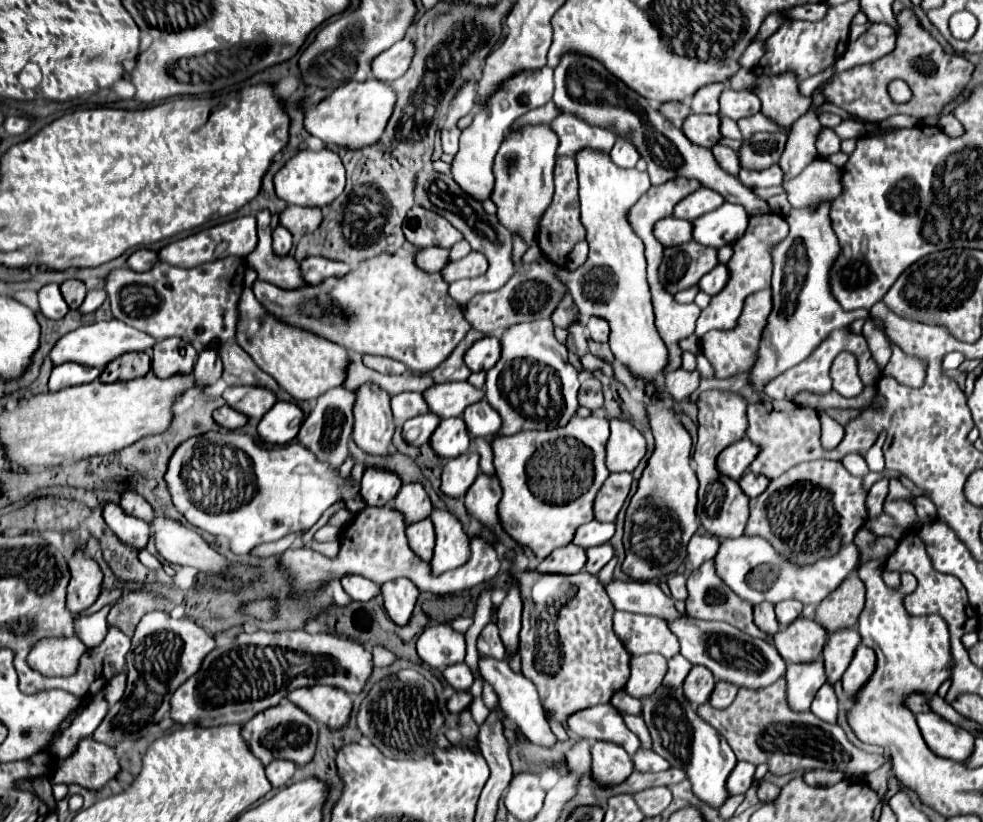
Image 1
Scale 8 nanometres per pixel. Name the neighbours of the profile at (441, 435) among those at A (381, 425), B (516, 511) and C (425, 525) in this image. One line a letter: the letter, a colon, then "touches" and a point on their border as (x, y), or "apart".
A: apart
B: apart
C: apart

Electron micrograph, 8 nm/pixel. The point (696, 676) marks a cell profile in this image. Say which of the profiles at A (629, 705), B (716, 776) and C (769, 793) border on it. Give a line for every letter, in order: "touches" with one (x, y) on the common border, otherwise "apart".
A: apart
B: touches (687, 697)
C: apart

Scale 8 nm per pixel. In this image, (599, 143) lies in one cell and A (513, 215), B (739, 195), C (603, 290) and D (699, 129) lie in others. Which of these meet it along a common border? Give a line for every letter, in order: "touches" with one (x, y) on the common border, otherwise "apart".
A: touches (556, 137)
B: touches (589, 123)
C: touches (593, 150)
D: apart

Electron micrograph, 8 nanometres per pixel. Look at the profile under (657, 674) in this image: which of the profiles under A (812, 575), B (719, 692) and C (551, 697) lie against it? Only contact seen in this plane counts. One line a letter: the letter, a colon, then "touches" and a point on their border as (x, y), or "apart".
A: apart
B: apart
C: touches (629, 673)

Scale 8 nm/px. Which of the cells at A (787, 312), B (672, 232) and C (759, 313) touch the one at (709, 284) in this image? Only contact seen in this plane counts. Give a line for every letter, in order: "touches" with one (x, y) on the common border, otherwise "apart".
A: apart
B: apart
C: apart

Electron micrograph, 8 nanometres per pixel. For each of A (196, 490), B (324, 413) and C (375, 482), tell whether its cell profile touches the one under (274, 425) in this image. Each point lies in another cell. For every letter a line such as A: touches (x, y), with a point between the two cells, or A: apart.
A: touches (278, 444)
B: touches (300, 426)
C: apart

